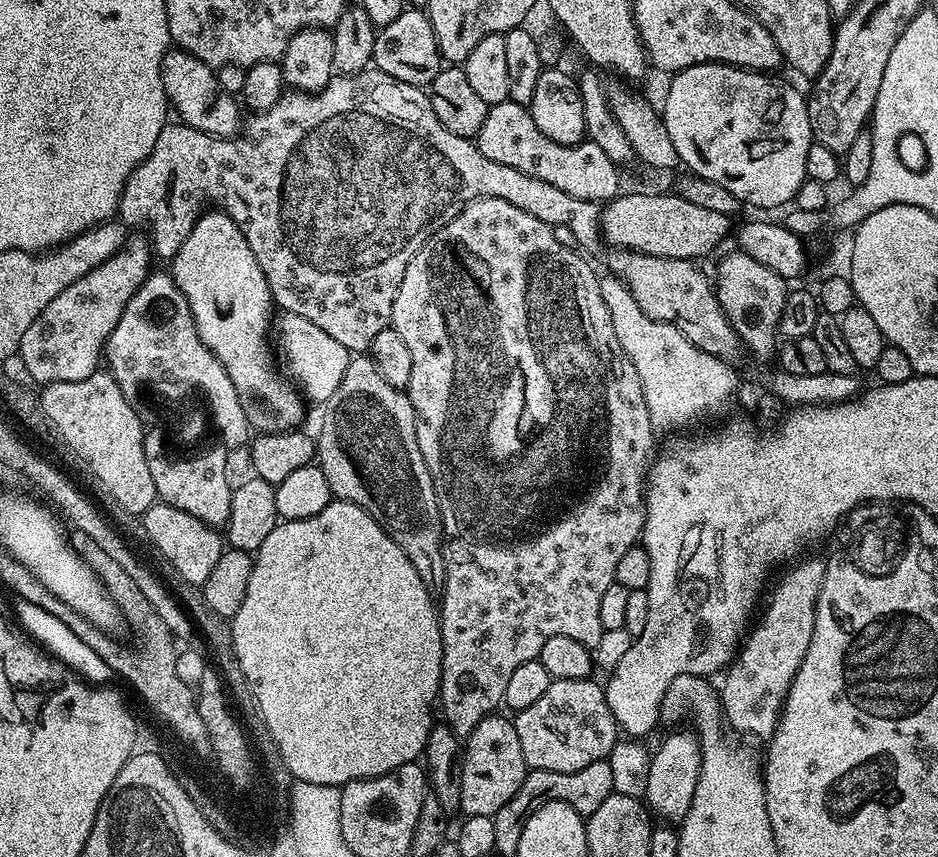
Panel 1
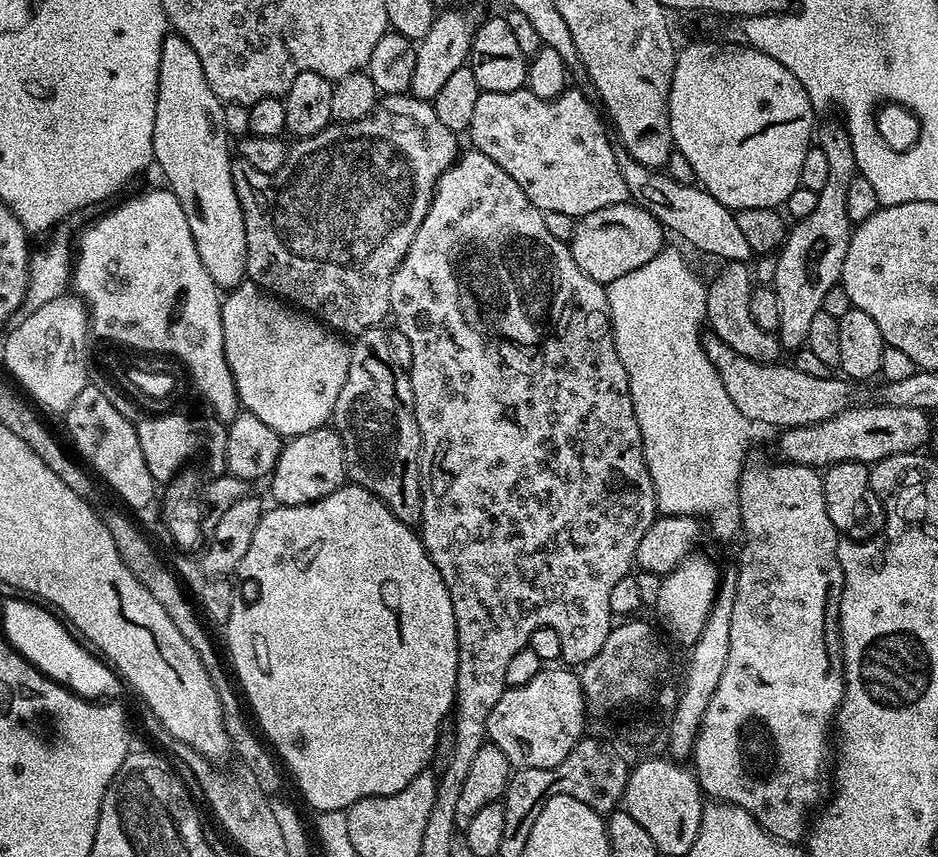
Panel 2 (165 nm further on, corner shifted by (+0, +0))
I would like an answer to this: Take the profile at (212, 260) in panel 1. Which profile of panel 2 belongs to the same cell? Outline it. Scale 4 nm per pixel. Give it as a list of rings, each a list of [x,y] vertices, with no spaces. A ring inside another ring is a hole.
[[[165,36],[154,110],[152,158],[155,167],[160,167],[164,175],[163,183],[175,194],[186,213],[186,222],[190,222],[190,234],[194,234],[194,246],[198,246],[198,258],[202,258],[206,274],[210,274],[221,290],[231,290],[245,283],[248,270],[246,222],[236,193],[228,143],[224,104],[214,90],[210,90],[210,82],[206,82],[206,74],[202,74],[202,62],[198,62],[194,46],[181,36]]]

